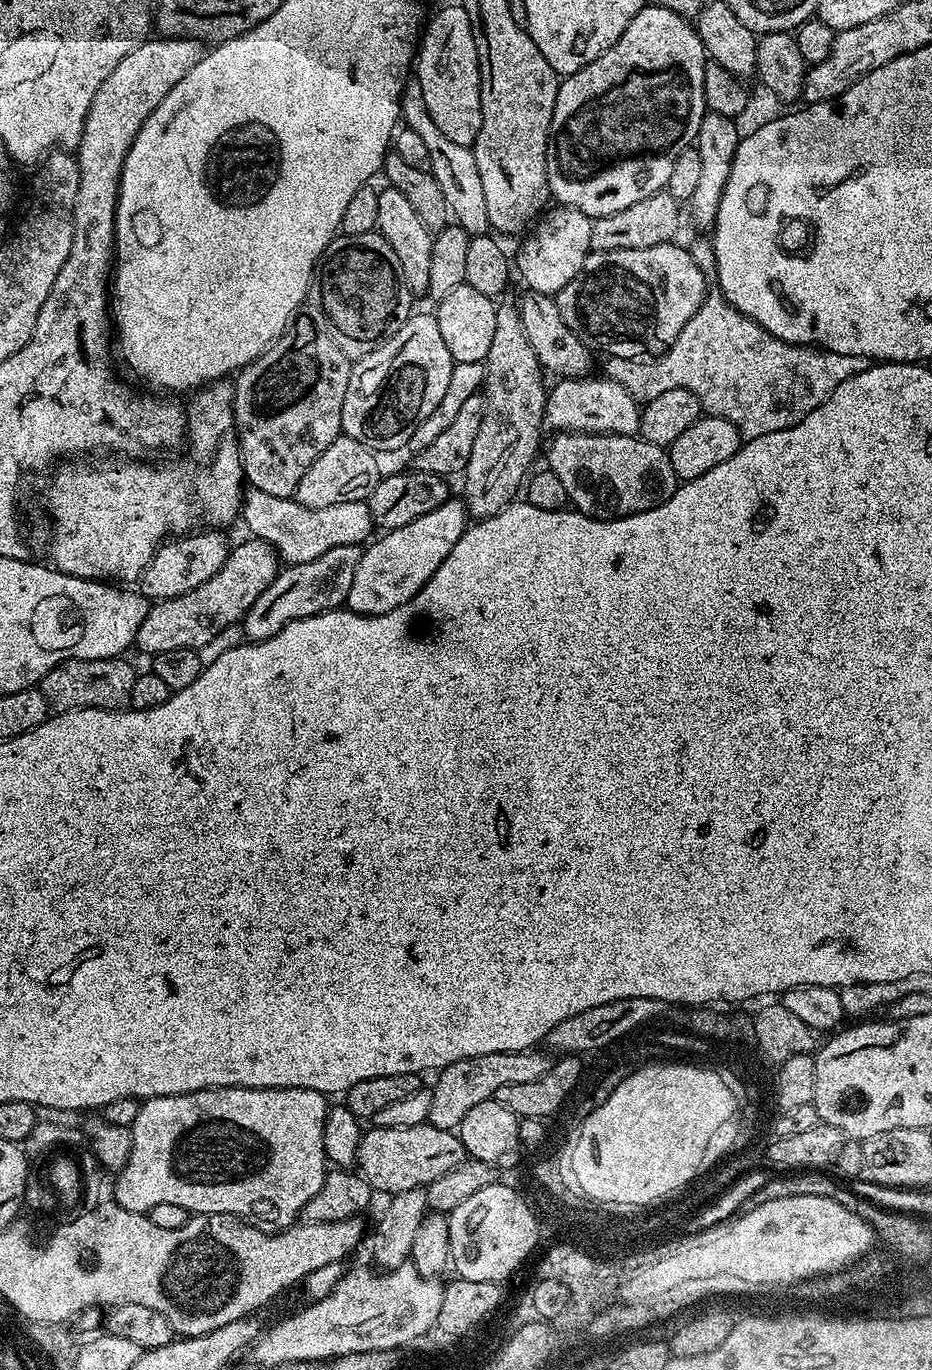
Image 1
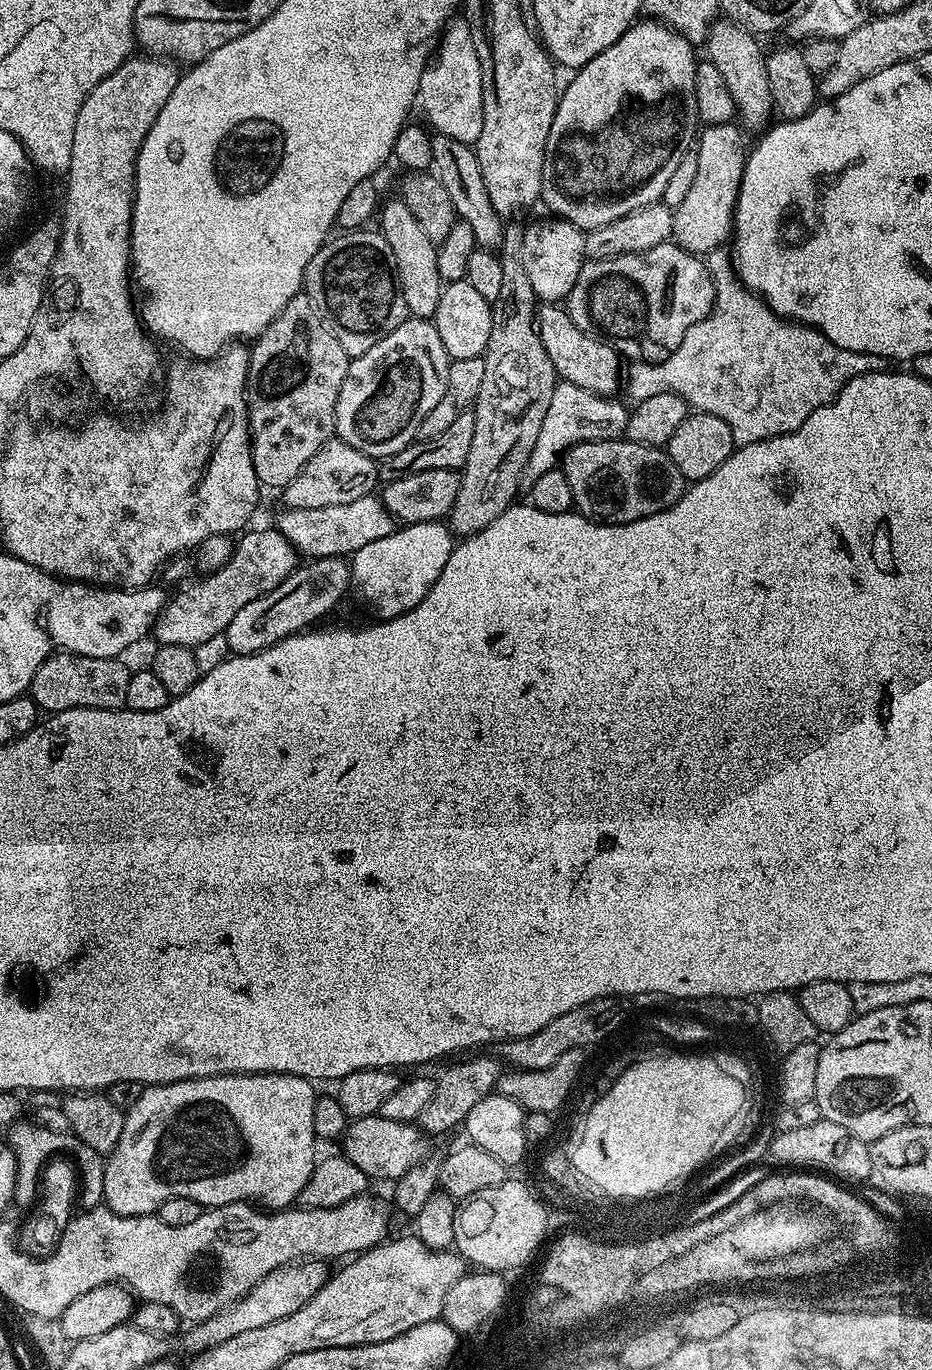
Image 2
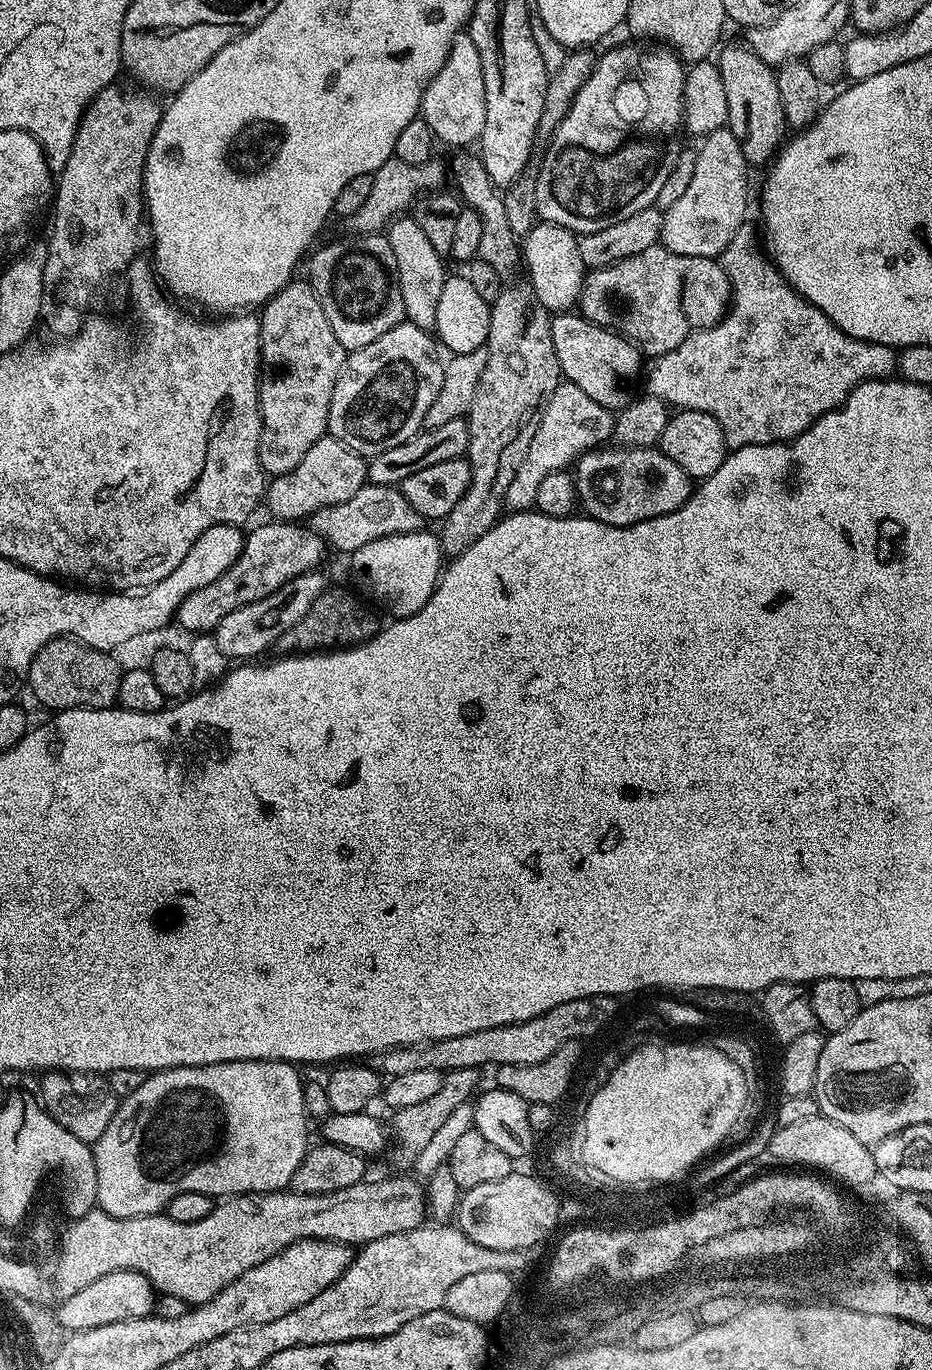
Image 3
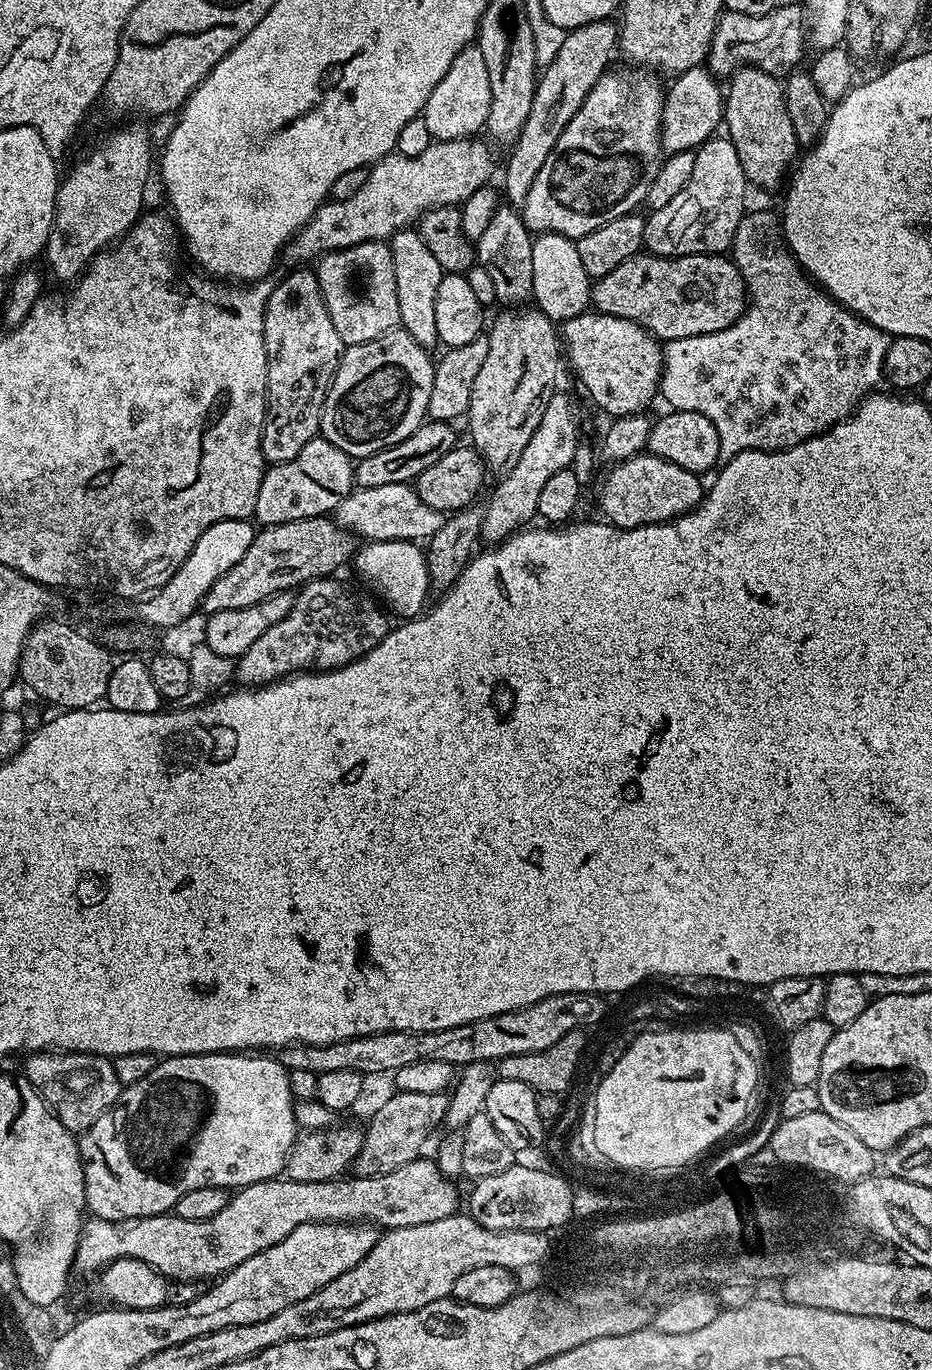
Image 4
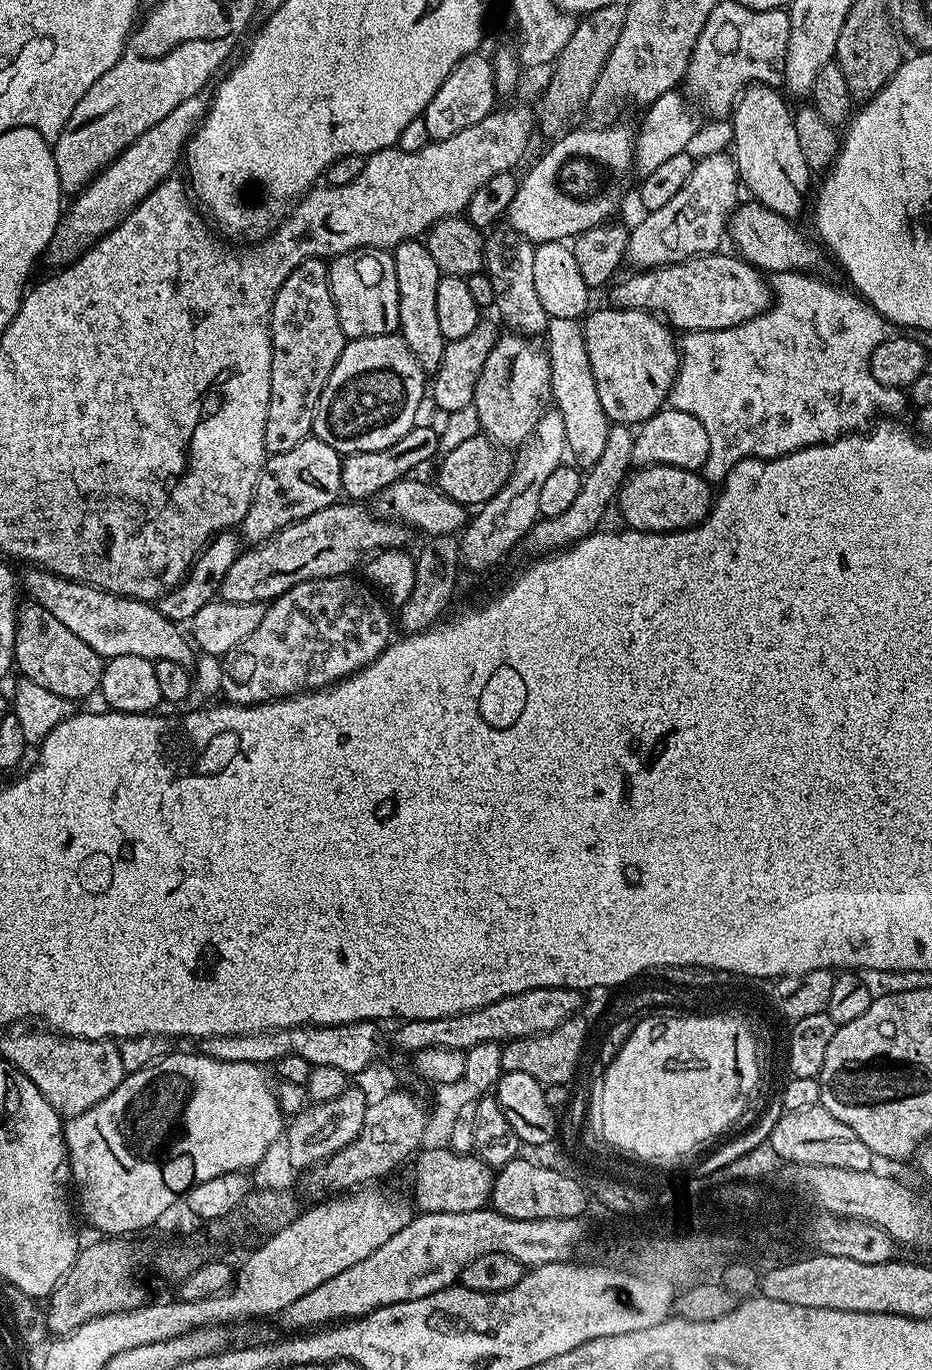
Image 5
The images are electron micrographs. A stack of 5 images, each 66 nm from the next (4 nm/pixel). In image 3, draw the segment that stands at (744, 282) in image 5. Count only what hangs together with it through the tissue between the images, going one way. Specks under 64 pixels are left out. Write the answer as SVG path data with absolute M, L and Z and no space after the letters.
M657 246L642 250L632 257L622 257L604 268L591 269L581 286L578 312L592 324L611 328L632 341L645 357L655 358L674 350L699 328L709 328L720 323L730 307L731 298L732 287L728 275L715 259L674 254L663 246Z

